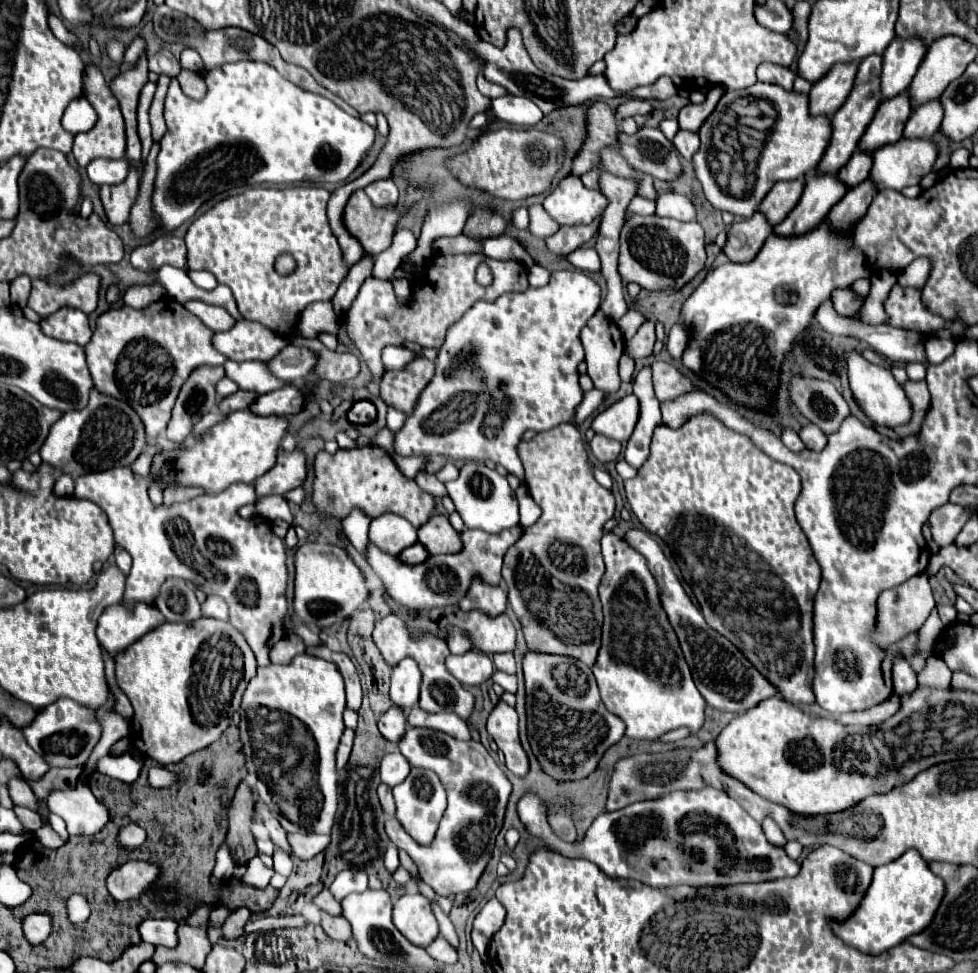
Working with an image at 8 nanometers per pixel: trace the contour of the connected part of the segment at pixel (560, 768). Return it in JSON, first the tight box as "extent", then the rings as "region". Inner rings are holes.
{"extent":[523,652,625,780],"region":[[[527,652],[523,658],[527,688],[527,732],[531,748],[543,770],[557,780],[577,780],[589,776],[603,752],[625,734],[625,724],[607,712],[599,698],[599,688],[589,666],[571,656]]]}

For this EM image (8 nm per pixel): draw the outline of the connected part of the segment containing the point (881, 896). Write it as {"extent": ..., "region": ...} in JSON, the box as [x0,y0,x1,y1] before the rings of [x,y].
{"extent":[831,850,943,956],"region":[[[907,850],[901,858],[875,868],[871,886],[857,910],[853,910],[845,920],[833,922],[831,930],[849,946],[873,956],[901,944],[909,934],[917,934],[929,926],[933,910],[937,910],[937,902],[941,902],[943,894],[941,878],[929,870],[917,850]]]}

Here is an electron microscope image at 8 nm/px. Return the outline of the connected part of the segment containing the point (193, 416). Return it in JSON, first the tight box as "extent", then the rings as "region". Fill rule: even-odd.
{"extent":[165,366,223,444],"region":[[[201,366],[201,370],[193,370],[173,406],[173,414],[165,432],[169,440],[177,444],[183,442],[191,436],[193,426],[203,418],[203,414],[215,410],[215,386],[223,376],[223,366]]]}

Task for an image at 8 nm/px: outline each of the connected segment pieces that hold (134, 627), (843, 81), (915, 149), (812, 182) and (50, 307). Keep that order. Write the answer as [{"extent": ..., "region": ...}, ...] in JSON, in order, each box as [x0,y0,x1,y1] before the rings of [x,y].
[{"extent":[97,604,165,654],"region":[[[117,604],[99,617],[97,638],[109,654],[117,654],[163,622],[165,618],[155,606],[137,606],[137,610],[129,612]]]},{"extent":[809,66,857,116],"region":[[[837,66],[825,82],[819,82],[809,92],[809,112],[811,116],[833,116],[849,96],[853,88],[857,66]]]},{"extent":[869,140,937,192],"region":[[[931,140],[925,142],[897,142],[893,146],[883,146],[873,154],[873,168],[869,180],[877,186],[877,192],[887,188],[903,190],[911,184],[919,184],[937,158],[937,148]]]},{"extent":[773,174,845,238],"region":[[[807,174],[807,184],[801,196],[801,202],[789,212],[785,222],[777,224],[773,228],[773,234],[779,234],[783,238],[791,236],[803,236],[805,232],[815,230],[833,204],[837,204],[845,196],[845,186],[839,182],[833,182],[835,176],[829,178],[809,178]]]},{"extent":[27,272,101,318],"region":[[[87,272],[81,278],[75,278],[71,284],[45,284],[43,280],[33,280],[33,290],[27,306],[33,308],[41,318],[57,312],[63,306],[79,308],[85,314],[91,314],[99,302],[101,278],[93,272]]]}]

